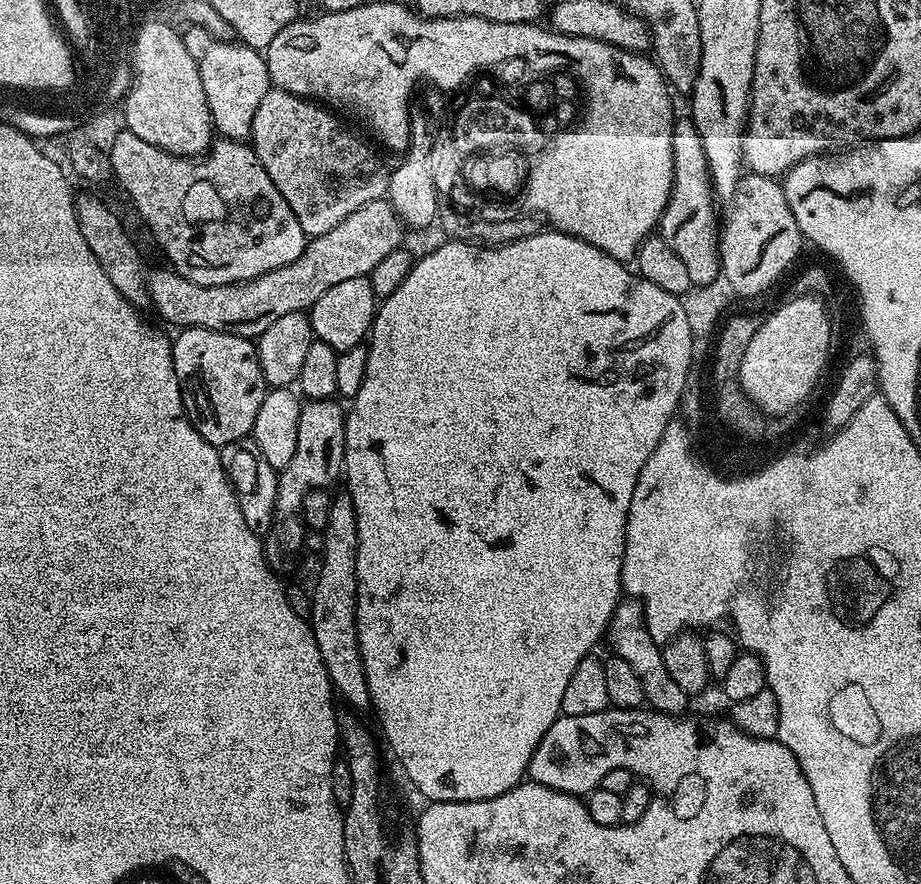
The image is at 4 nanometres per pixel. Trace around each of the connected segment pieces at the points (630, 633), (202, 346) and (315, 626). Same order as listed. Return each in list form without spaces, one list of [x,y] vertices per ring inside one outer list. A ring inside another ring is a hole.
[[[624,600],[617,605],[616,612],[608,624],[606,642],[610,644],[612,648],[610,650],[615,655],[620,656],[633,667],[639,681],[642,682],[645,703],[653,711],[664,712],[668,715],[683,715],[688,710],[690,697],[667,673],[663,651],[653,642],[649,631],[646,630],[644,610],[639,601]]]
[[[186,328],[175,335],[172,357],[180,387],[184,390],[188,421],[215,448],[221,449],[226,444],[251,437],[254,418],[258,418],[264,394],[269,391],[255,343],[247,336],[205,328]]]
[[[346,490],[332,500],[324,520],[324,553],[320,556],[320,577],[316,589],[311,589],[312,633],[318,642],[322,662],[328,671],[328,681],[335,695],[352,708],[369,707],[368,683],[362,666],[362,654],[356,633],[356,559],[358,558],[358,518],[354,502]]]

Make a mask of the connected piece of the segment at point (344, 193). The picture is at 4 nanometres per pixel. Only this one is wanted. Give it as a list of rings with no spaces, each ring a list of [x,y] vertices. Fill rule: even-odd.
[[[272,88],[251,124],[250,142],[256,156],[309,237],[321,236],[367,202],[387,195],[389,165],[338,119],[315,101]]]

